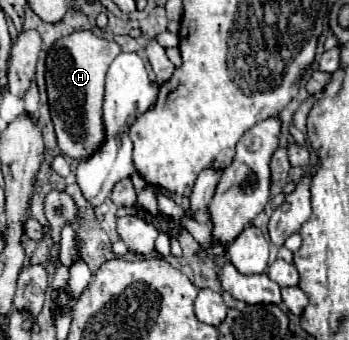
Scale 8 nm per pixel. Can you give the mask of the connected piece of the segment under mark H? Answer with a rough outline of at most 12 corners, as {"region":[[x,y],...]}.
{"region":[[73,32],[49,50],[59,148],[85,160],[103,142],[103,82],[121,48]]}

